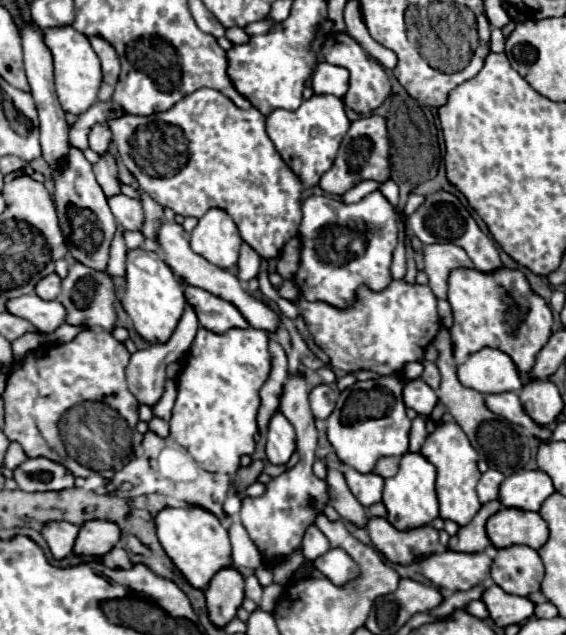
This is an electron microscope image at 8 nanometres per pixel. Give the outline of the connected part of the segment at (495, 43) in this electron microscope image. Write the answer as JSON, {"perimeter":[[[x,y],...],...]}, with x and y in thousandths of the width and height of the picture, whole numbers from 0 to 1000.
{"perimeter":[[[875,46],[867,50],[866,77],[873,83],[887,83],[892,80],[892,58],[885,46]]]}

